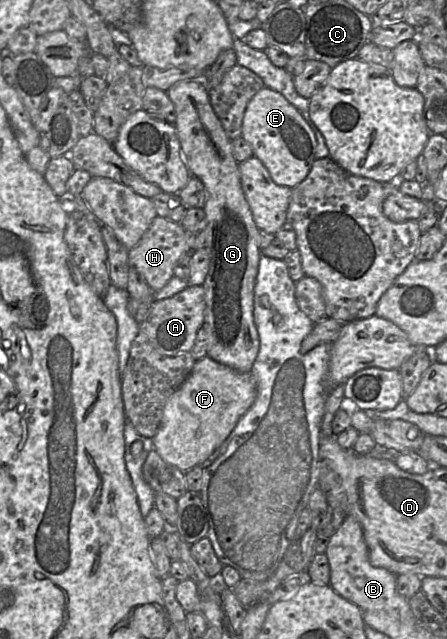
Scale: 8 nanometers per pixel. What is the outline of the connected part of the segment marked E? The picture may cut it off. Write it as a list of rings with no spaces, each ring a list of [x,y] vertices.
[[[266,86],[247,104],[241,137],[251,146],[253,156],[263,163],[273,181],[280,186],[295,188],[307,177],[316,160],[316,137],[306,120],[281,93]]]

